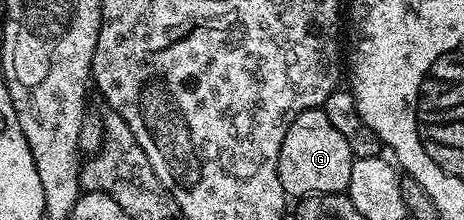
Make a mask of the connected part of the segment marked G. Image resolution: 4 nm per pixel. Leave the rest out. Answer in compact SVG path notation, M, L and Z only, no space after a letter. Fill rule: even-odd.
M325 110L302 111L292 121L284 141L280 145L278 172L280 185L284 185L287 196L336 195L345 192L350 185L354 154L344 141L344 136L328 121Z

